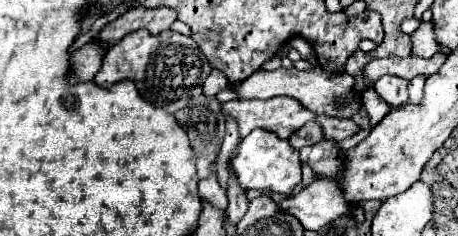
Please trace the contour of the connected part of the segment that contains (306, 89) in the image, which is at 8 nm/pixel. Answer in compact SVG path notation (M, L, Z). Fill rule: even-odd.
M278 68L274 72L268 70L256 70L246 80L232 86L232 92L236 92L240 100L268 100L274 96L290 96L296 98L304 108L310 108L316 114L336 116L336 118L352 118L360 110L360 102L354 100L354 78L350 74L334 76L330 72L322 72L322 68L312 68L308 72L300 72L296 68L284 70Z

